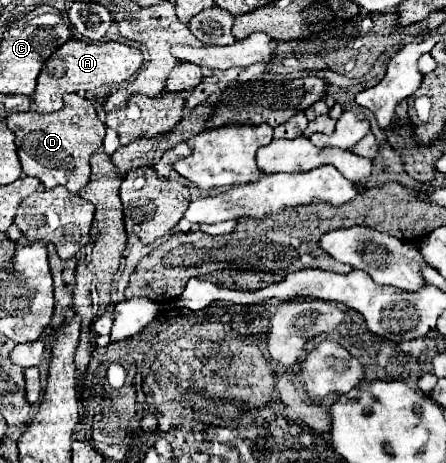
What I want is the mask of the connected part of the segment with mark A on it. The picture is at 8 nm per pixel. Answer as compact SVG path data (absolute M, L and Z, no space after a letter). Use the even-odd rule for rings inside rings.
M69 39L59 51L55 51L43 65L39 79L37 79L37 89L33 95L33 105L37 113L51 113L59 111L63 101L63 93L77 93L77 91L91 91L103 85L115 85L115 83L125 83L133 77L133 73L141 67L143 55L139 49L117 43L117 41L107 41L107 43L85 43L79 39Z

